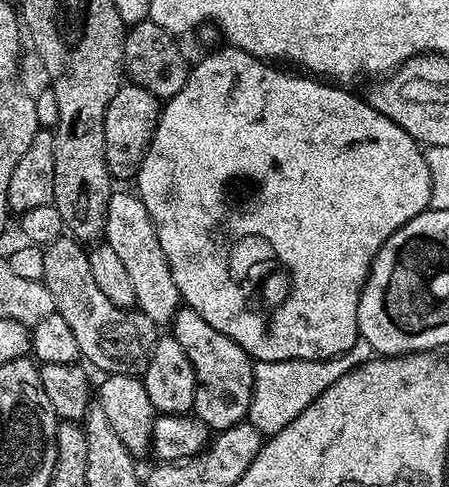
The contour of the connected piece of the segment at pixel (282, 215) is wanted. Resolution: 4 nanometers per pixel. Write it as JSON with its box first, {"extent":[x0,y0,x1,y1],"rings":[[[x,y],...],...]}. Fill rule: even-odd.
{"extent":[134,47,432,361],"rings":[[[223,47],[202,57],[197,64],[193,63],[186,86],[182,86],[182,90],[178,90],[178,94],[171,96],[161,107],[160,121],[134,177],[135,191],[154,222],[158,242],[162,242],[162,250],[166,254],[170,274],[174,274],[181,301],[206,318],[218,334],[226,334],[226,338],[238,342],[238,346],[242,346],[253,361],[329,360],[341,356],[354,346],[360,335],[360,291],[368,281],[368,272],[378,250],[399,228],[406,226],[410,218],[427,212],[432,203],[430,166],[426,166],[425,149],[410,138],[402,126],[390,122],[386,114],[370,107],[367,99],[360,97],[359,100],[354,93],[347,92],[344,89],[347,87],[308,74],[295,76],[259,56],[251,56],[241,48]]]}

